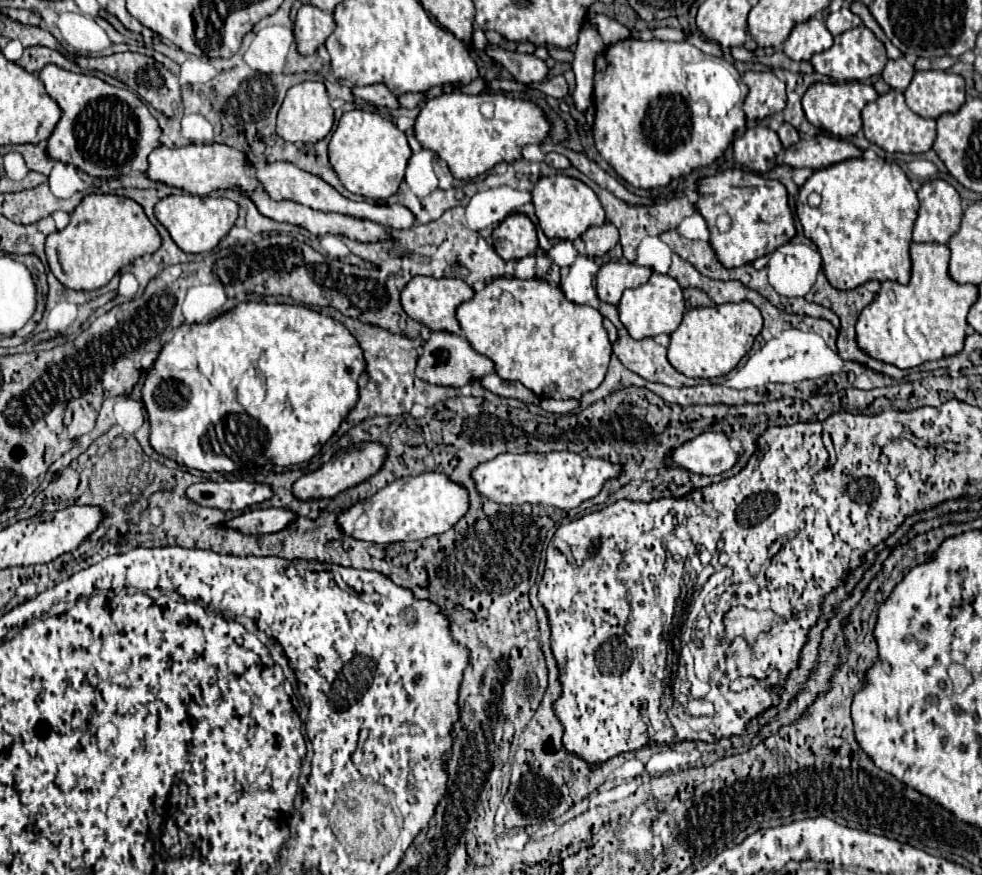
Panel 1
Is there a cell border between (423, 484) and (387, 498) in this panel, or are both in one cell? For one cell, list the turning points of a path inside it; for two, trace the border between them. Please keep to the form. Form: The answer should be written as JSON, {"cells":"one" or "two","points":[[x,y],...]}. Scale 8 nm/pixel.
{"cells":"one","points":[[405,496]]}

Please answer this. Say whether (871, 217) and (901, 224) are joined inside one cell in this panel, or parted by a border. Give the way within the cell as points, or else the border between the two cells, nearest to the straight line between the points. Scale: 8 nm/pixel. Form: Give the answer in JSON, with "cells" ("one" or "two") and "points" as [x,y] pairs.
{"cells":"one","points":[[886,218]]}

